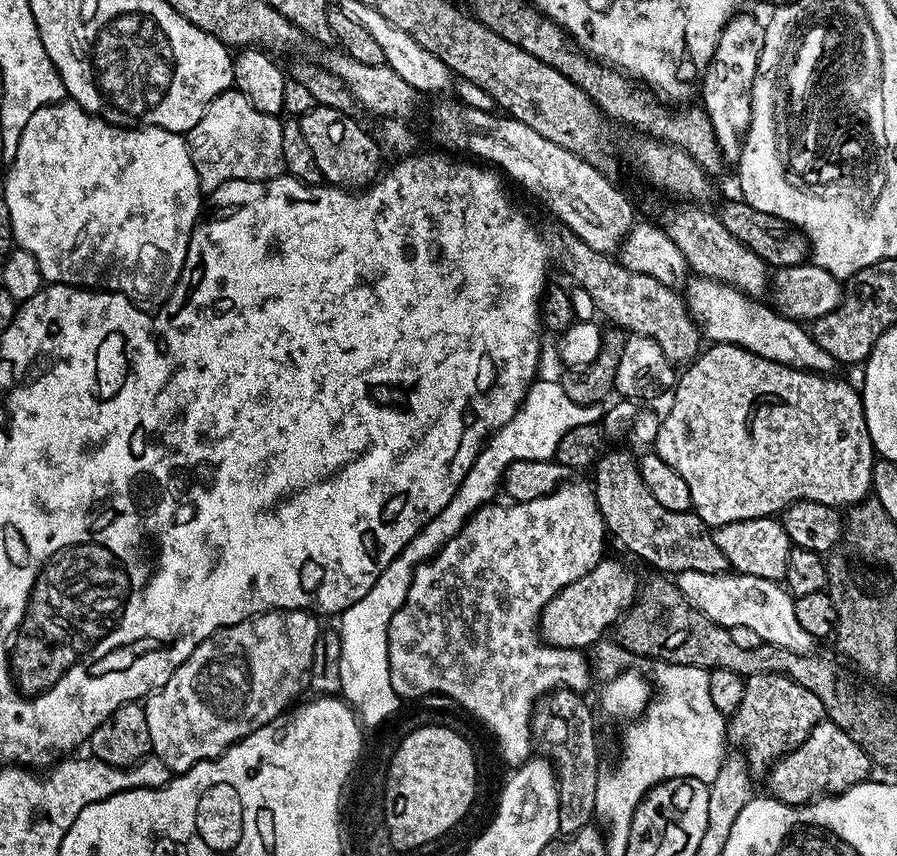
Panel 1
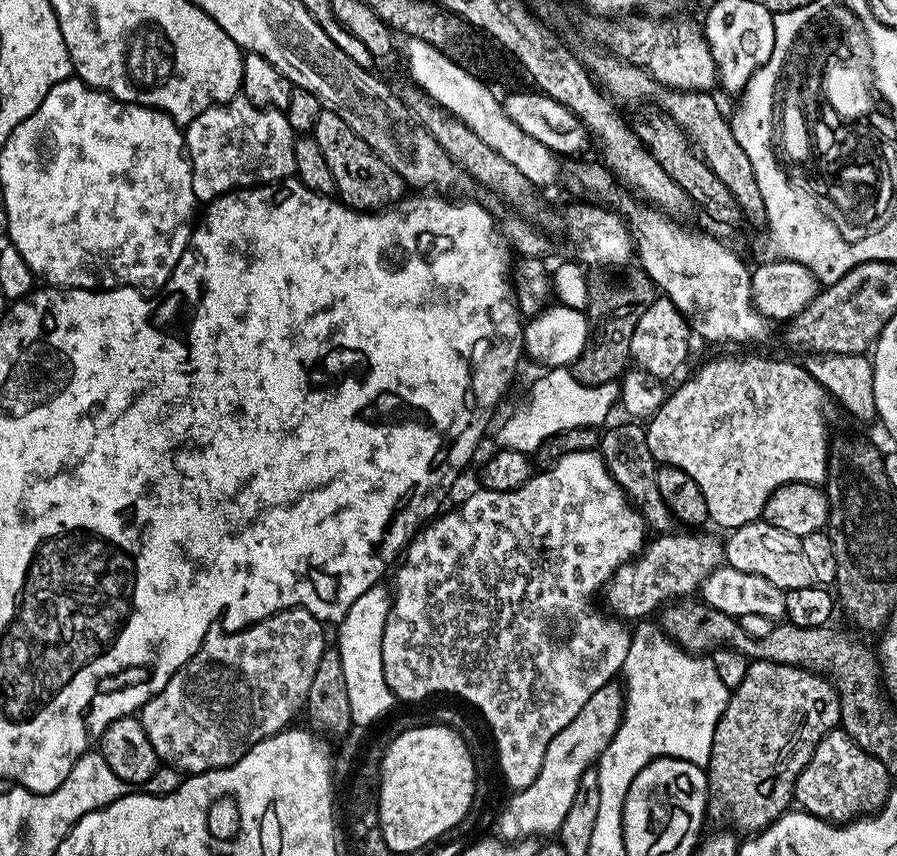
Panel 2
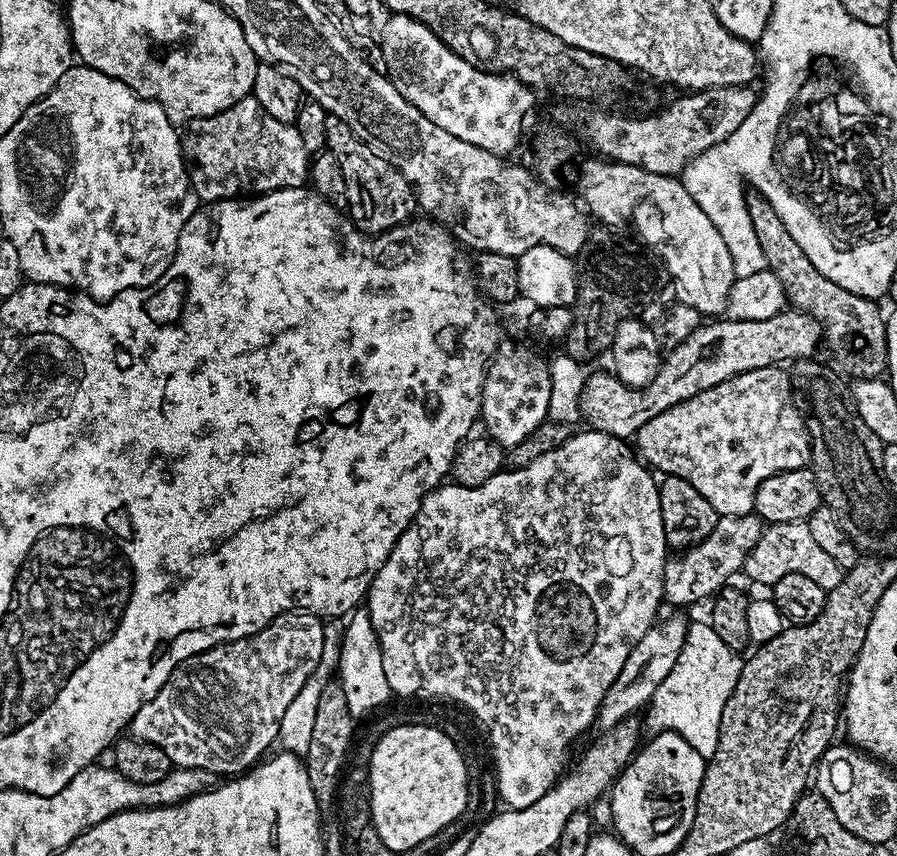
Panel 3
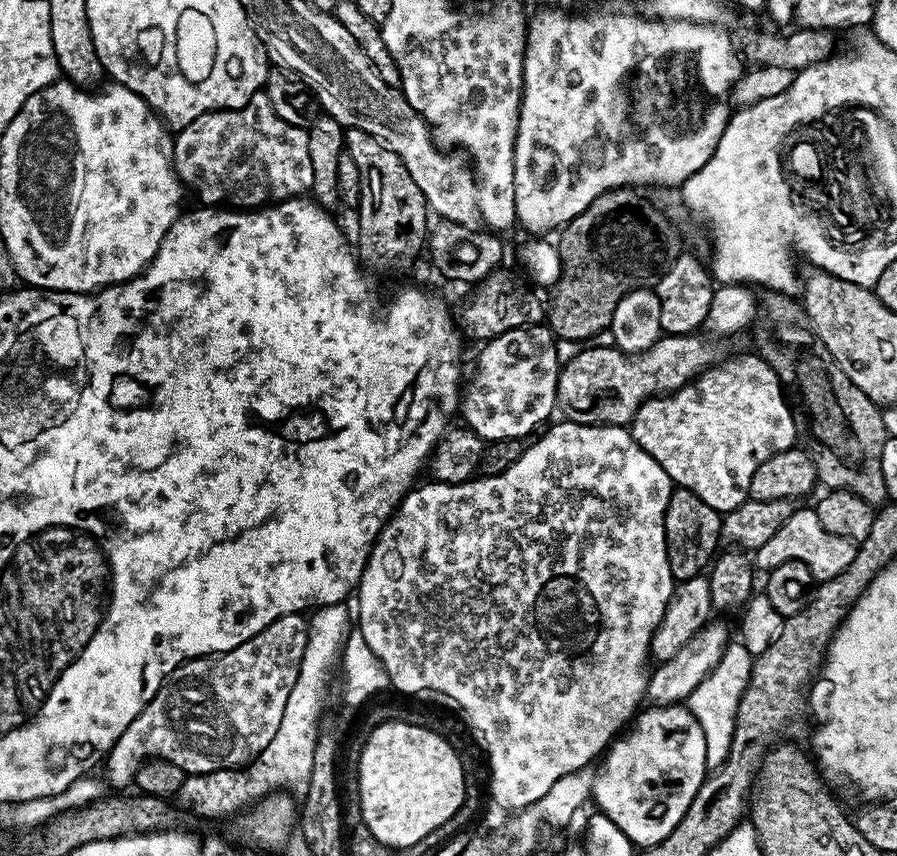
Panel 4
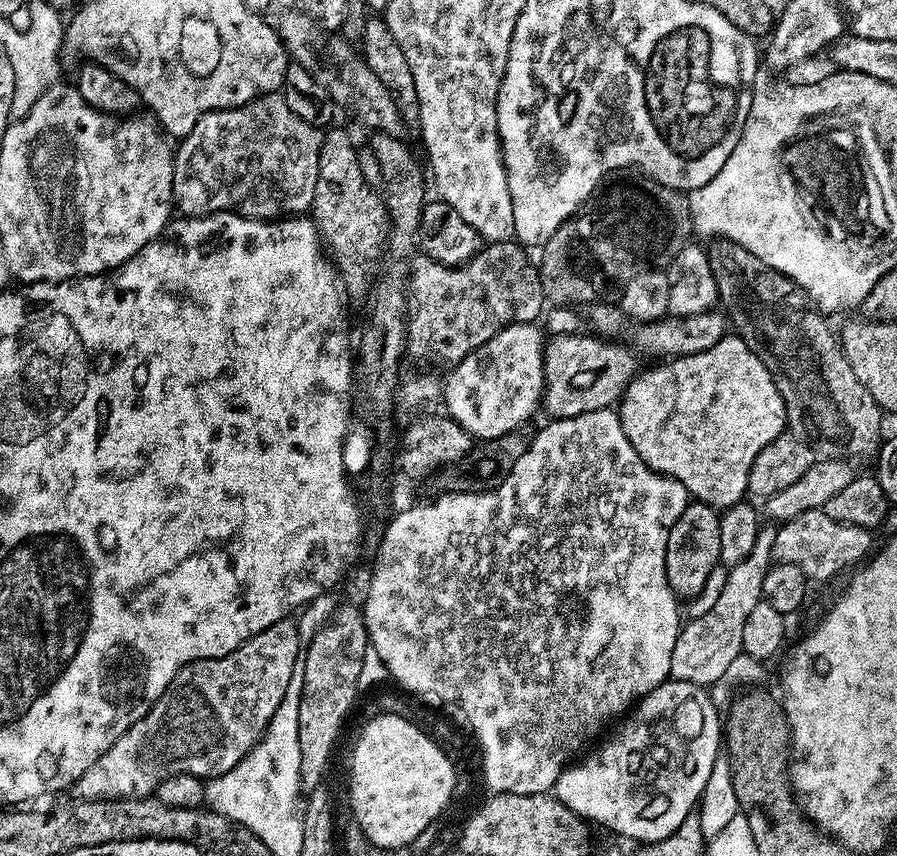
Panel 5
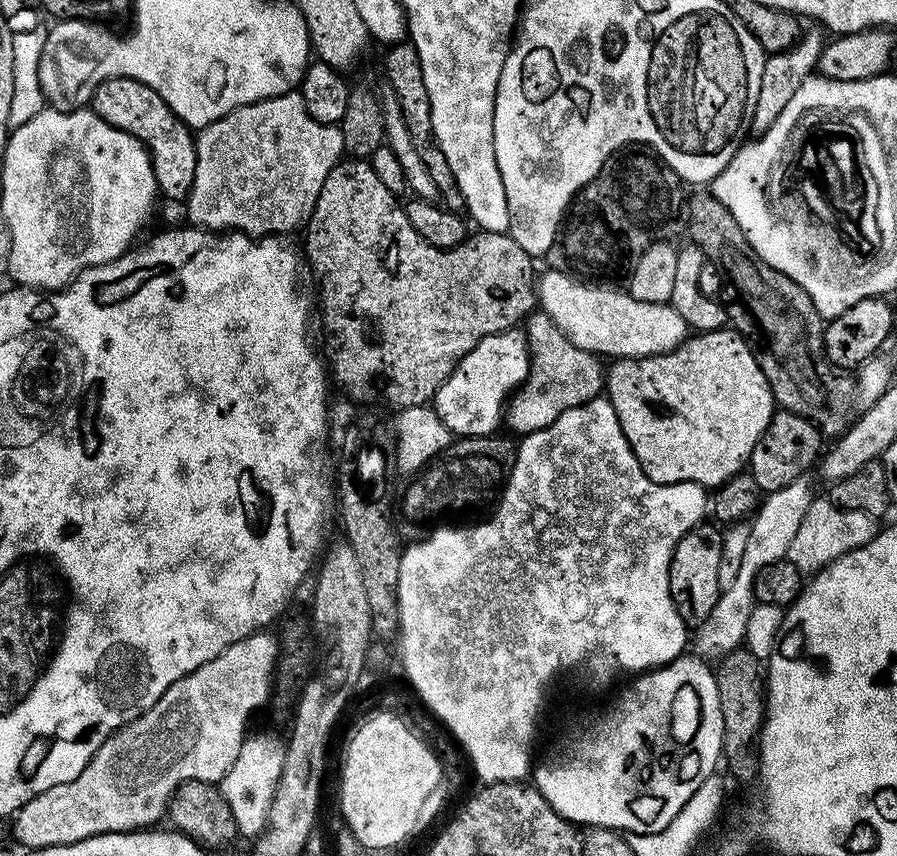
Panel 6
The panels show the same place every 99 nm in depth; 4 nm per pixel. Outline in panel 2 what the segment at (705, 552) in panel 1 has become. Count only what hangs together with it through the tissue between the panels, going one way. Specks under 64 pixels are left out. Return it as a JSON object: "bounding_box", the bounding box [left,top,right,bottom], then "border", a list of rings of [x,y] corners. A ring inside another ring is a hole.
{"bounding_box":[598,422,674,534],"border":[[[624,422],[601,433],[598,451],[603,458],[608,472],[615,482],[624,490],[629,503],[637,508],[643,517],[645,525],[655,533],[664,534],[671,531],[674,526],[672,513],[662,502],[658,492],[657,470],[658,462],[650,453],[649,443],[646,442],[647,429],[638,422]]]}

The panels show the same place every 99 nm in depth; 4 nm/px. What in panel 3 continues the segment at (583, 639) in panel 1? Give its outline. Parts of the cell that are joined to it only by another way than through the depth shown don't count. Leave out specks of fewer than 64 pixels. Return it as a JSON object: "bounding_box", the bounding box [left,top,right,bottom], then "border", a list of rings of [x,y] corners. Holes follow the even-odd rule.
{"bounding_box":[664,514,765,604],"border":[[[755,514],[747,516],[720,516],[714,530],[693,548],[685,548],[664,564],[664,597],[672,604],[696,604],[699,600],[711,601],[735,572],[743,569],[748,552],[758,542],[765,523]]]}

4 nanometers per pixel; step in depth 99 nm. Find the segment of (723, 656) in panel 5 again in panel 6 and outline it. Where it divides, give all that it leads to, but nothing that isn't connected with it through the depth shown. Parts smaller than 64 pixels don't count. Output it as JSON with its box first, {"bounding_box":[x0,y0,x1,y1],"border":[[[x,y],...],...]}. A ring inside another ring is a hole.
{"bounding_box":[692,475,814,660],"border":[[[803,475],[782,490],[767,493],[757,507],[749,525],[750,534],[734,585],[721,593],[709,617],[695,629],[692,648],[699,657],[716,660],[743,643],[747,619],[750,618],[750,610],[756,603],[755,578],[764,567],[787,557],[790,541],[801,526],[806,510],[812,505],[814,493],[807,480],[808,478]]]}

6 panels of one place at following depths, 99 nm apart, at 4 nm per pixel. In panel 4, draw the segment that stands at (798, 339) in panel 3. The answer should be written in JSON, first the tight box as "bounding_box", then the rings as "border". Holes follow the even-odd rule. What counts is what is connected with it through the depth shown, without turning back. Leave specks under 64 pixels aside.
{"bounding_box":[556,334,718,425],"border":[[[667,334],[661,335],[658,342],[654,342],[654,346],[650,346],[648,352],[638,352],[632,355],[629,353],[620,351],[615,346],[607,346],[608,348],[588,348],[592,346],[584,346],[580,353],[573,358],[572,361],[565,363],[560,370],[560,377],[558,378],[558,386],[556,387],[556,402],[559,411],[562,414],[565,421],[572,421],[580,424],[610,424],[610,425],[631,425],[633,418],[636,416],[636,411],[645,404],[646,401],[652,399],[653,396],[666,396],[671,393],[677,392],[682,386],[686,386],[690,381],[696,379],[701,372],[705,372],[707,368],[713,367],[717,363],[718,357],[716,357],[716,348],[711,344],[711,339],[703,340],[700,334],[689,334],[687,336],[670,336]]]}

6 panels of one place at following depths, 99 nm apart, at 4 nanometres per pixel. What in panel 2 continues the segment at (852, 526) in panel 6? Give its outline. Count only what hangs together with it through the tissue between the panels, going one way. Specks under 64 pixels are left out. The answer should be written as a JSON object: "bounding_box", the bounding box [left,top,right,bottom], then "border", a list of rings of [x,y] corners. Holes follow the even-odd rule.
{"bounding_box":[724,518,814,590],"border":[[[762,518],[727,533],[724,558],[727,567],[746,574],[758,574],[758,578],[766,578],[766,582],[774,582],[774,586],[785,590],[798,590],[814,584],[810,562],[806,562],[806,554],[802,554],[801,537],[786,534],[786,530],[778,530],[778,526],[770,526]]]}

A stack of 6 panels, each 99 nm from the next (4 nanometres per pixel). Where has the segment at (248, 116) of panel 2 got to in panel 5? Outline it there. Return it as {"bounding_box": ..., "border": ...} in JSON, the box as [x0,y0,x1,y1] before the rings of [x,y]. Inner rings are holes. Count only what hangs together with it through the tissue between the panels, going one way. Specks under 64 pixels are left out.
{"bounding_box":[172,94,324,220],"border":[[[265,94],[256,97],[248,104],[243,104],[241,108],[222,108],[218,112],[208,112],[205,116],[200,116],[190,130],[179,141],[180,149],[177,147],[172,161],[172,198],[178,205],[185,217],[189,216],[209,216],[215,212],[234,212],[237,216],[248,216],[251,220],[274,220],[283,217],[285,214],[304,214],[311,209],[314,202],[314,186],[318,182],[318,166],[320,165],[320,151],[324,141],[324,132],[321,129],[310,126],[310,122],[302,122],[290,106],[286,106],[283,95]]]}

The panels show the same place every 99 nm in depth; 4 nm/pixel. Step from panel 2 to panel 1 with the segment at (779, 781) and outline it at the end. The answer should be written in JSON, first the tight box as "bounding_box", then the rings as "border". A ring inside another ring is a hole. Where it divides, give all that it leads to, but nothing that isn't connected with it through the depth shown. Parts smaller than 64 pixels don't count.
{"bounding_box":[726,672,825,769],"border":[[[763,672],[745,679],[742,702],[727,721],[726,736],[731,743],[733,740],[738,747],[744,748],[740,750],[748,761],[749,769],[767,769],[806,742],[810,730],[814,730],[825,716],[824,704],[818,694],[810,694],[806,686],[798,686],[798,682],[788,676]]]}

